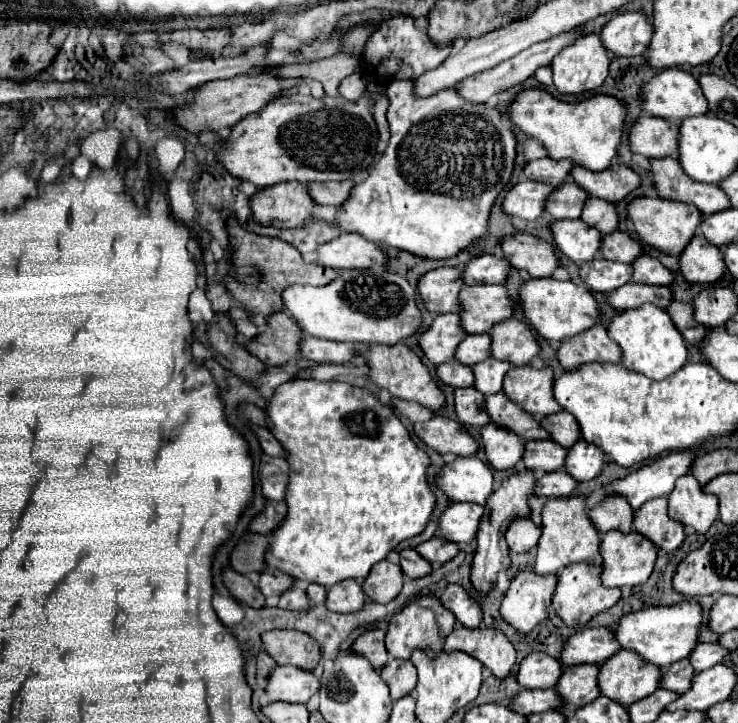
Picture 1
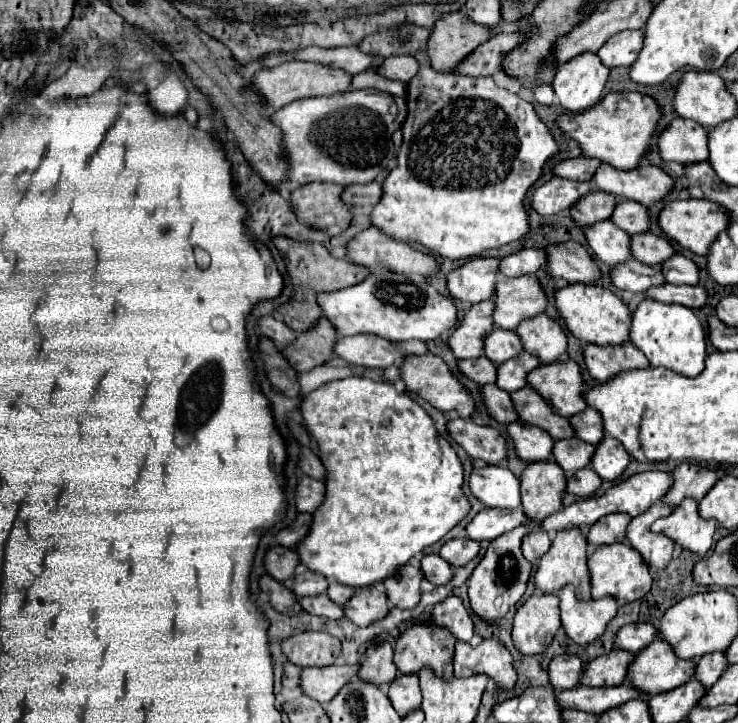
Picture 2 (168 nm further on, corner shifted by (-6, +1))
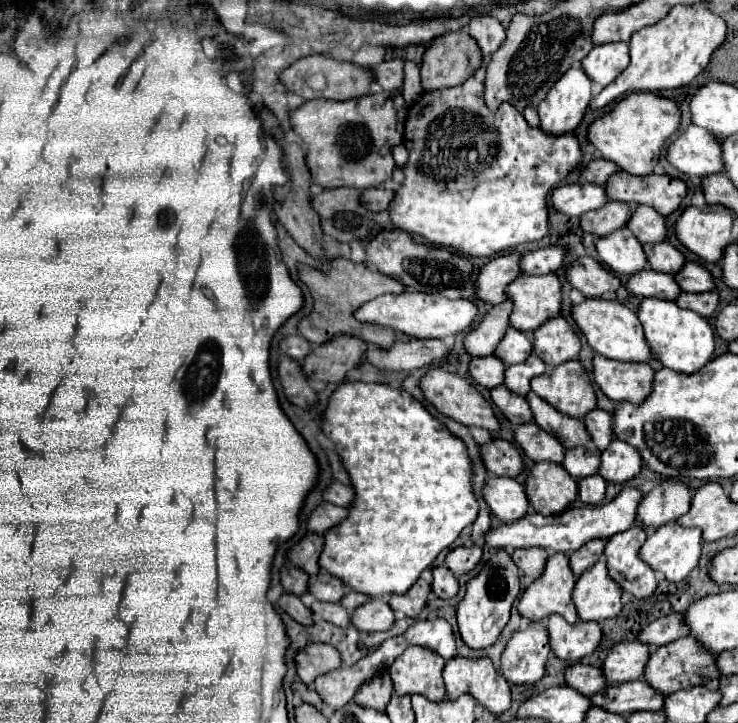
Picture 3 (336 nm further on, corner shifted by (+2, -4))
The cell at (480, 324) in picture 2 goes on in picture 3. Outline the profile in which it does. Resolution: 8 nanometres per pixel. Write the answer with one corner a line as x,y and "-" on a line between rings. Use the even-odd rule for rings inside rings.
512,301
494,305
490,309
490,313
484,317
484,321
466,335
464,345
472,357
488,357
494,353
494,349
502,341
506,329
510,327
508,305
510,305
510,313
512,313

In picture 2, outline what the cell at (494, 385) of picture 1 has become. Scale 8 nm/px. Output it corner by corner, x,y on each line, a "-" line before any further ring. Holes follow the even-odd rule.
522,352
520,356
514,356
506,360
504,364
498,366
498,376
496,376
496,386
514,392
518,388
526,386
526,374
538,366
538,358
530,356
528,352

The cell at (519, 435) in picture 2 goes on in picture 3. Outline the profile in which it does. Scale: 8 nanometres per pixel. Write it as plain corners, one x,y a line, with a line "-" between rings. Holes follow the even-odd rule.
536,423
518,425
514,431
516,441
524,449
524,455
532,461
554,461
562,463
564,459
564,447
562,443
548,431
540,429

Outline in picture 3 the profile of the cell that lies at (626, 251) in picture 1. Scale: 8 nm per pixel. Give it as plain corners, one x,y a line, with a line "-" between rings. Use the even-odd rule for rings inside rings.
668,241
658,243
658,245
644,245
644,249
646,249
646,255
648,255
650,269
654,269
654,271
674,275
686,263
686,257
674,245
670,245

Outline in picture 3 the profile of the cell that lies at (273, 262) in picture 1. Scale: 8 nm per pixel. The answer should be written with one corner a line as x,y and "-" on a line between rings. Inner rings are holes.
336,259
334,267
330,273
322,273
318,269
310,269
306,265
300,265
300,281
304,281
310,289
310,295
314,299
314,315
312,321
314,325
300,325
300,333
312,343
312,345
322,345
326,341
330,341
336,335
352,335
358,337
370,345
378,345
380,349
390,349
396,341
410,341
408,335
388,329
388,327
378,327
378,325
370,325
370,323
360,323
354,317
354,311
364,305
366,301
384,295
384,293
402,293
408,291
406,285
402,285
400,281
394,281
392,277
386,277
378,271
370,271
366,265
362,263
354,263
350,259

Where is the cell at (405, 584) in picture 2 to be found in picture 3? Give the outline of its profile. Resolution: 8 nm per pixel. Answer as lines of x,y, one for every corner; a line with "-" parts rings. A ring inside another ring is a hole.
426,569
422,577
412,585
412,589
404,595
392,595
390,597
390,607
394,611
402,611
408,617
418,617
418,613
426,607
428,603
428,593
432,585
432,569

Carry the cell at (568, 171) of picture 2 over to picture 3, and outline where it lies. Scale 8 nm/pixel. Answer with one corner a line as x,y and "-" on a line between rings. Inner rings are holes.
594,159
584,171
582,171
582,179
596,183
596,185
606,185
608,179
612,175
616,175
620,171
620,167
614,161
608,159

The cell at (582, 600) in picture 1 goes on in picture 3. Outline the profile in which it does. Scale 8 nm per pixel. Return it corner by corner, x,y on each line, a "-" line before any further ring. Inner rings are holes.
548,617
548,637
552,653
568,663
576,663
588,657
602,639
602,629
594,621
578,621
574,625
562,621
562,617

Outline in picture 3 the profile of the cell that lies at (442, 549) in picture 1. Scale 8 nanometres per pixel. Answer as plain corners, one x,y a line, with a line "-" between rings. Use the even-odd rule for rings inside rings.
472,545
472,547
456,547
454,551
448,553
446,557
446,567
456,575
464,575
468,571
472,571
482,559
482,547

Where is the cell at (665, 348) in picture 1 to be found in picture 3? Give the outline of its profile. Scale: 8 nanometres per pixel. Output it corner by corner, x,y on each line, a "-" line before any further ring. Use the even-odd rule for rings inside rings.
644,299
638,309
638,319
644,327
644,335
654,349
656,359
670,369
676,369
680,373
696,373
702,369
714,355
714,333
706,317
680,309
674,301
668,299

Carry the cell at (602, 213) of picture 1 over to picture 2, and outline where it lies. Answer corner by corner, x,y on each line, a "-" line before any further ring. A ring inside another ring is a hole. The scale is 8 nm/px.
620,200
614,206
614,212
610,216
610,222
614,222
618,228
624,232
640,234
646,232
650,222
648,222
648,210
642,204
636,204
634,200

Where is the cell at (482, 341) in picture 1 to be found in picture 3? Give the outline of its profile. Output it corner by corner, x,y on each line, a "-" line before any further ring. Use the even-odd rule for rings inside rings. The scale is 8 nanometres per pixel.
508,329
506,337
500,341
496,355
506,363
506,365
514,365
514,363
522,363
528,359
528,355
532,353
532,339
528,333
522,333
518,329

